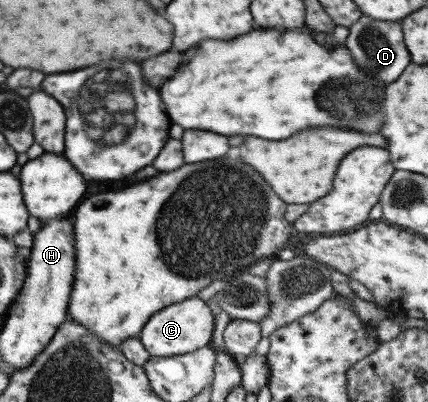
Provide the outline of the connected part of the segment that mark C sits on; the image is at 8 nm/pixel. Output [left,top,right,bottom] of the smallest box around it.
[137,296,214,357]

